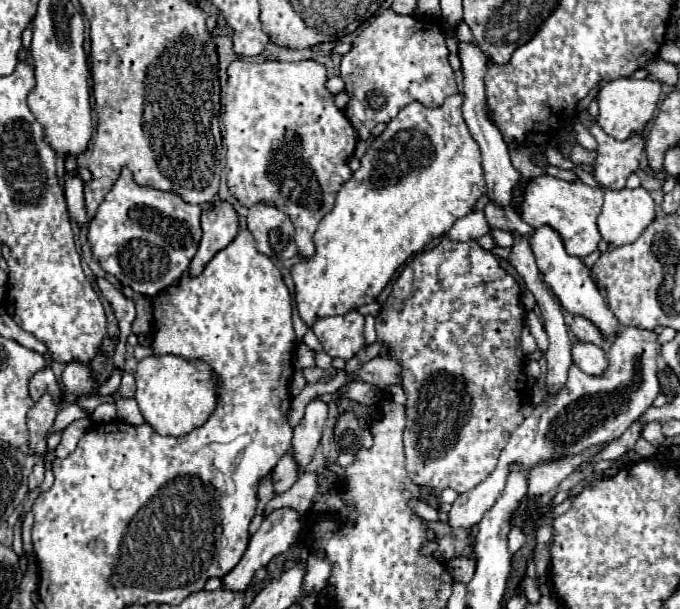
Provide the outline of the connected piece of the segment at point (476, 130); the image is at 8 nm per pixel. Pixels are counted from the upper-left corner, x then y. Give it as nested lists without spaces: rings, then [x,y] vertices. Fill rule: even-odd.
[[[459,42],[459,58],[461,58],[461,70],[463,70],[463,118],[465,124],[473,136],[473,140],[481,148],[481,158],[483,158],[483,172],[485,172],[485,182],[487,182],[487,194],[491,202],[497,206],[505,206],[511,202],[511,192],[515,184],[519,182],[519,172],[511,166],[509,160],[509,150],[507,144],[501,138],[501,132],[493,126],[493,122],[487,118],[485,112],[485,74],[489,70],[487,66],[487,56],[483,50],[473,44],[473,42]]]

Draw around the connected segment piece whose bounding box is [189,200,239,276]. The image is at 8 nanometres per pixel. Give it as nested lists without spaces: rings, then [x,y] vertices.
[[[219,200],[209,210],[203,210],[201,228],[203,238],[189,266],[191,276],[197,276],[219,250],[223,250],[233,242],[239,230],[239,214],[233,208],[233,204],[229,204],[227,200]]]

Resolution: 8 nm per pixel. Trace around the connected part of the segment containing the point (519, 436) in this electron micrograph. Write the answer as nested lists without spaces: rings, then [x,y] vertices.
[[[625,328],[617,334],[611,348],[605,352],[607,368],[599,376],[589,376],[575,364],[569,368],[567,384],[553,394],[545,394],[543,400],[533,408],[533,414],[511,434],[507,446],[499,456],[497,468],[473,490],[459,494],[449,512],[449,524],[459,528],[477,526],[483,514],[493,508],[495,500],[503,494],[507,472],[511,464],[529,472],[543,460],[559,460],[563,456],[577,456],[589,446],[605,446],[617,438],[653,404],[661,392],[657,380],[657,334],[641,328]]]

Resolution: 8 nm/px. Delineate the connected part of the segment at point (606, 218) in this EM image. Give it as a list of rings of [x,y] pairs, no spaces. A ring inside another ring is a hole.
[[[645,188],[605,190],[597,226],[605,242],[623,246],[635,242],[653,218],[655,204]]]

